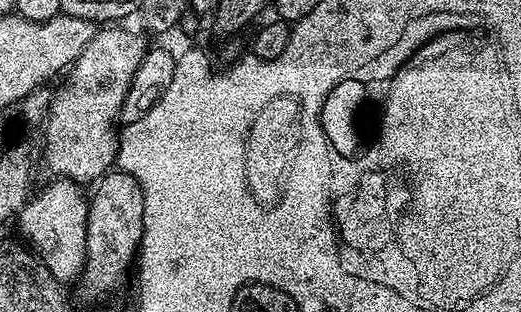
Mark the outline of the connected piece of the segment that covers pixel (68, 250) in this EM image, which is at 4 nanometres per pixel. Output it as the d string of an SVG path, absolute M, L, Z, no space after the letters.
M64 178L54 179L53 184L49 184L41 193L30 199L29 203L21 209L19 221L21 220L21 232L25 235L24 241L28 247L36 253L37 258L45 264L47 270L60 282L67 280L76 281L80 277L81 271L85 268L85 255L87 254L87 218L89 217L89 202L82 185L74 180Z

